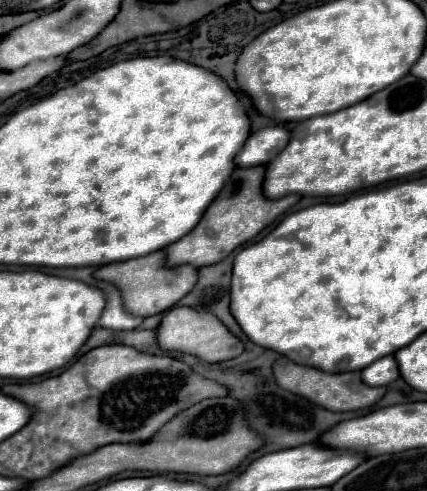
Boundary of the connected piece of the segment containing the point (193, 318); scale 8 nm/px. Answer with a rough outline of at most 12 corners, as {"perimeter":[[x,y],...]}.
{"perimeter":[[190,306],[164,314],[158,344],[210,364],[244,344],[218,316]]}

